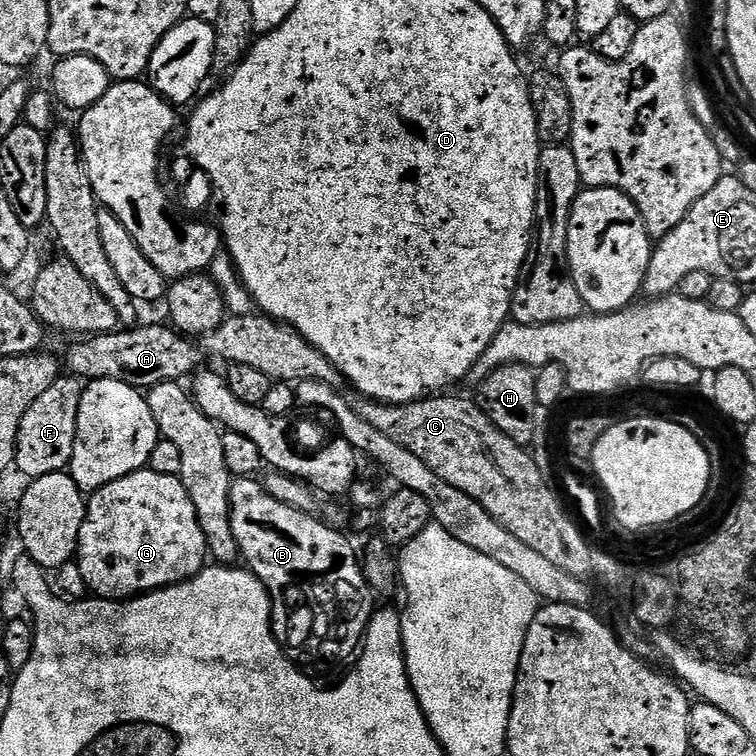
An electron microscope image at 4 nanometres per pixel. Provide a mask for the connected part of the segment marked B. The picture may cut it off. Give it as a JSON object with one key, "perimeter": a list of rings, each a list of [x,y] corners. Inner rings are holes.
{"perimeter":[[[233,479],[230,506],[234,538],[238,538],[243,563],[265,588],[278,589],[287,584],[294,586],[293,592],[300,588],[304,596],[315,596],[313,588],[324,582],[316,580],[316,576],[328,576],[328,580],[342,576],[342,580],[356,580],[356,586],[364,580],[358,552],[342,533],[335,532],[331,523],[315,515],[278,502],[259,479]]]}

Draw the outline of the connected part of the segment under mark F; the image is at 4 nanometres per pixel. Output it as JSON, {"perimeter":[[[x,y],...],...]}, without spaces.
{"perimeter":[[[61,378],[26,410],[20,433],[16,439],[14,468],[31,478],[54,474],[67,469],[74,450],[74,434],[78,426],[78,402],[82,402],[84,384],[76,378]]]}

